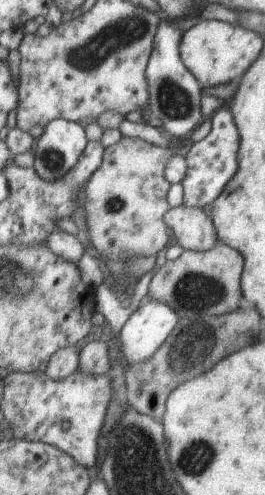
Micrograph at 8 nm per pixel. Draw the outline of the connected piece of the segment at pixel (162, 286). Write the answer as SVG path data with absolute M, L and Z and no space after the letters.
M219 243L210 251L183 250L178 258L166 261L152 276L147 294L152 300L168 304L170 308L182 308L176 310L176 314L188 318L234 312L240 308L243 266L244 258L234 248Z

